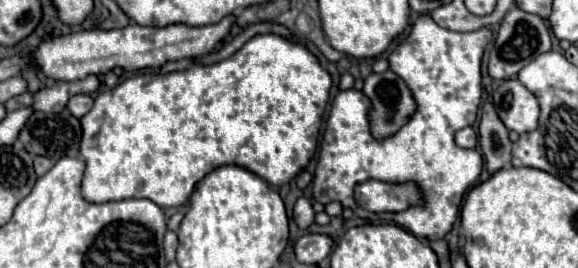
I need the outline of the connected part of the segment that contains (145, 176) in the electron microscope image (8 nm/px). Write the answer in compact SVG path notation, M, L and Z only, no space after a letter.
M258 34L230 58L212 66L190 66L188 70L170 74L130 76L118 86L102 90L92 110L80 120L80 158L86 162L82 196L92 204L148 198L160 208L182 206L192 196L194 184L224 164L242 166L274 186L286 184L306 168L316 150L330 86L330 74L308 48L290 44L278 34Z

